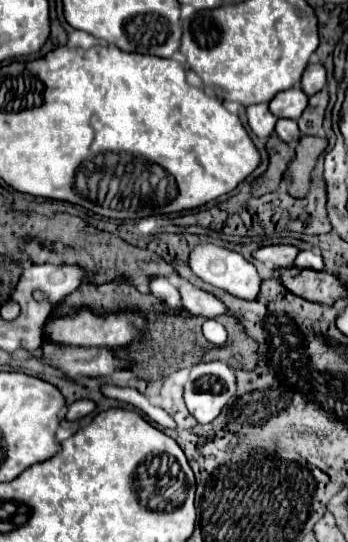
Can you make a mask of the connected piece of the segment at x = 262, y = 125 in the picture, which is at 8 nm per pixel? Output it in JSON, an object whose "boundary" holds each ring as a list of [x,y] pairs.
{"boundary":[[[256,104],[256,106],[248,106],[246,108],[246,118],[248,118],[248,126],[250,130],[260,138],[266,140],[276,124],[276,116],[268,110],[268,104]]]}

